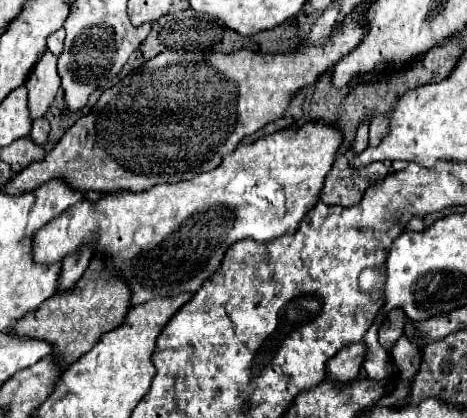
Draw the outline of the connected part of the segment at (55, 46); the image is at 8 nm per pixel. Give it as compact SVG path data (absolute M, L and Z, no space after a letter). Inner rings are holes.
M60 28L48 36L48 50L58 56L62 52L62 42L64 42L64 28Z

